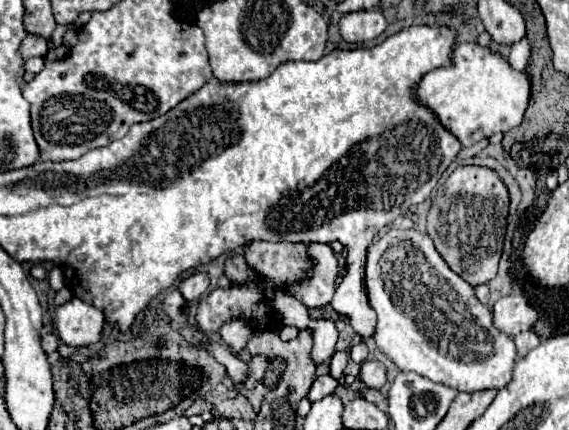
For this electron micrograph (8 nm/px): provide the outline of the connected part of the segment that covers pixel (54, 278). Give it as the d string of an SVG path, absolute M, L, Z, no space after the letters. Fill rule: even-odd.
M55 266L48 275L48 282L50 287L55 291L60 291L65 286L64 276L60 267Z

